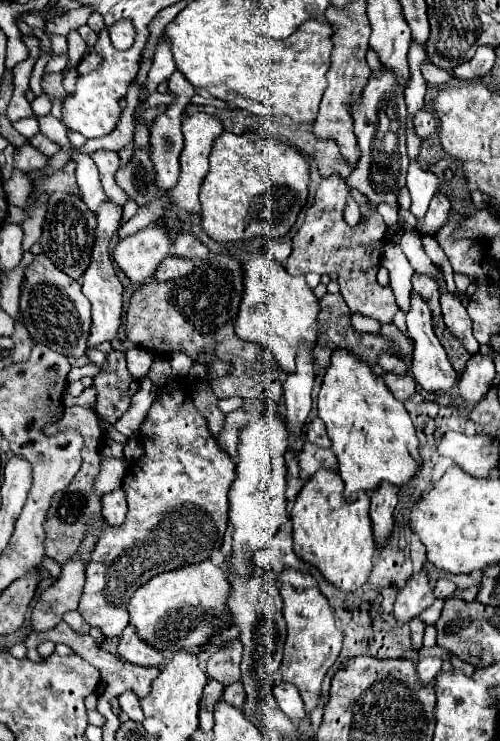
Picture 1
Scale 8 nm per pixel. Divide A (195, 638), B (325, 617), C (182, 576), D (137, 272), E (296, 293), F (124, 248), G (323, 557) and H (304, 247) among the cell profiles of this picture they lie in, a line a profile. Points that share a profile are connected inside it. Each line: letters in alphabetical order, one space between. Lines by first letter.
A C
B
D F
E
G
H

